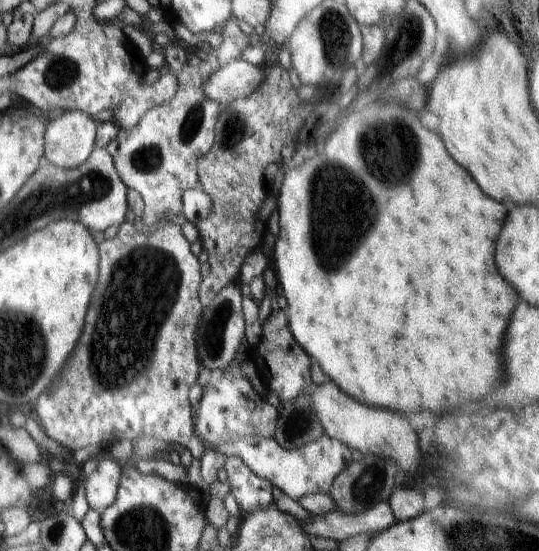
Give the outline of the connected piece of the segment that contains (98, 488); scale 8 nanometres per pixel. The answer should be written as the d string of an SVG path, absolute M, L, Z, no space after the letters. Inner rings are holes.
M105 455L99 457L99 462L97 469L81 481L89 508L102 513L116 499L122 468Z

